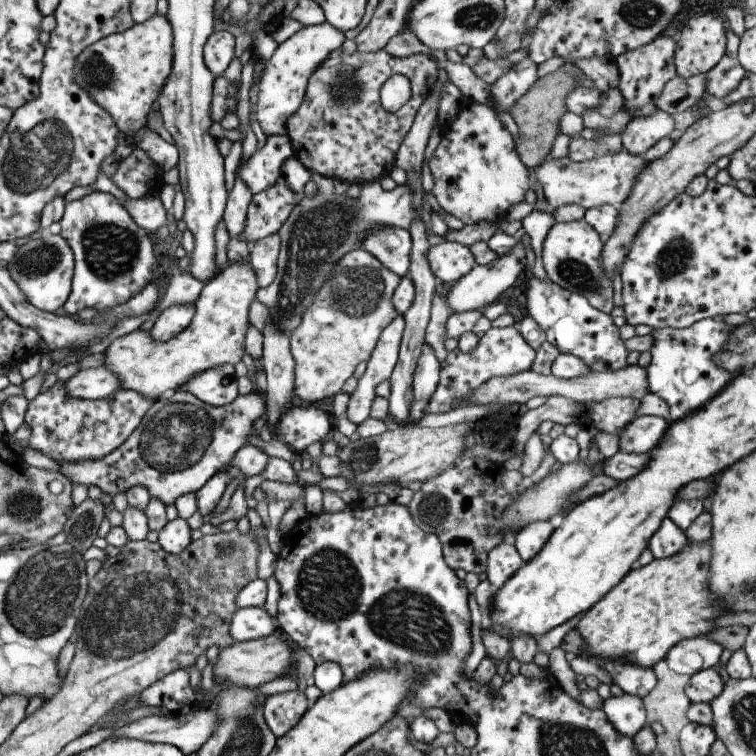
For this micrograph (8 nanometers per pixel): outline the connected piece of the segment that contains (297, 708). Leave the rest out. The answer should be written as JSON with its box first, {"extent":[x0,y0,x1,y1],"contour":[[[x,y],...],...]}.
{"extent":[261,688,307,739],"contour":[[[296,688],[291,692],[265,696],[261,715],[265,720],[265,725],[277,739],[299,722],[305,710],[307,710],[307,700],[304,692]]]}

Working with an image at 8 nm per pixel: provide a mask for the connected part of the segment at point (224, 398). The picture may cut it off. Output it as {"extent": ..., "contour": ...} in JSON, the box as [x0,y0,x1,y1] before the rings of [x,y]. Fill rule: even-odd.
{"extent":[178,364,237,407],"contour":[[[232,364],[215,365],[195,373],[178,390],[192,394],[197,400],[212,407],[228,405],[237,394],[237,381]]]}

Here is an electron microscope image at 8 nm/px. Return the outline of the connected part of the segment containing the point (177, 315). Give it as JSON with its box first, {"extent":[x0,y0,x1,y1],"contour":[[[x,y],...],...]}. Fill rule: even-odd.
{"extent":[149,303,194,341],"contour":[[[194,303],[171,305],[157,313],[156,319],[149,326],[154,341],[166,341],[179,334],[194,315]]]}

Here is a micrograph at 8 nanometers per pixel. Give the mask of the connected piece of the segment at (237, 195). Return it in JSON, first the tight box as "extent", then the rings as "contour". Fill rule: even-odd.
{"extent":[222,177,252,239],"contour":[[[235,177],[232,189],[222,212],[222,220],[231,239],[237,239],[242,234],[246,217],[246,210],[252,194],[241,180]]]}

